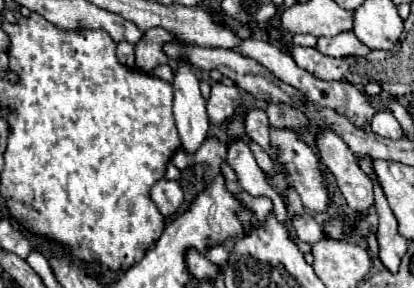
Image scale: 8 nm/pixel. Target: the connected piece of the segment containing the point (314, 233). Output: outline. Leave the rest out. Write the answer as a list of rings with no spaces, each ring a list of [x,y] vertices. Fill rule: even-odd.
[[[294,214],[290,222],[292,222],[292,228],[294,228],[296,236],[302,242],[316,244],[316,242],[320,242],[324,238],[324,232],[322,232],[320,224],[310,214]]]

